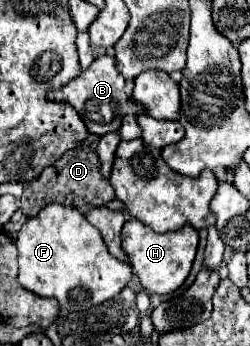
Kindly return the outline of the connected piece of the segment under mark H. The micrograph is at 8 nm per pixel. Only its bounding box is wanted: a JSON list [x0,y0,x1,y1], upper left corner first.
[123,219,199,293]

